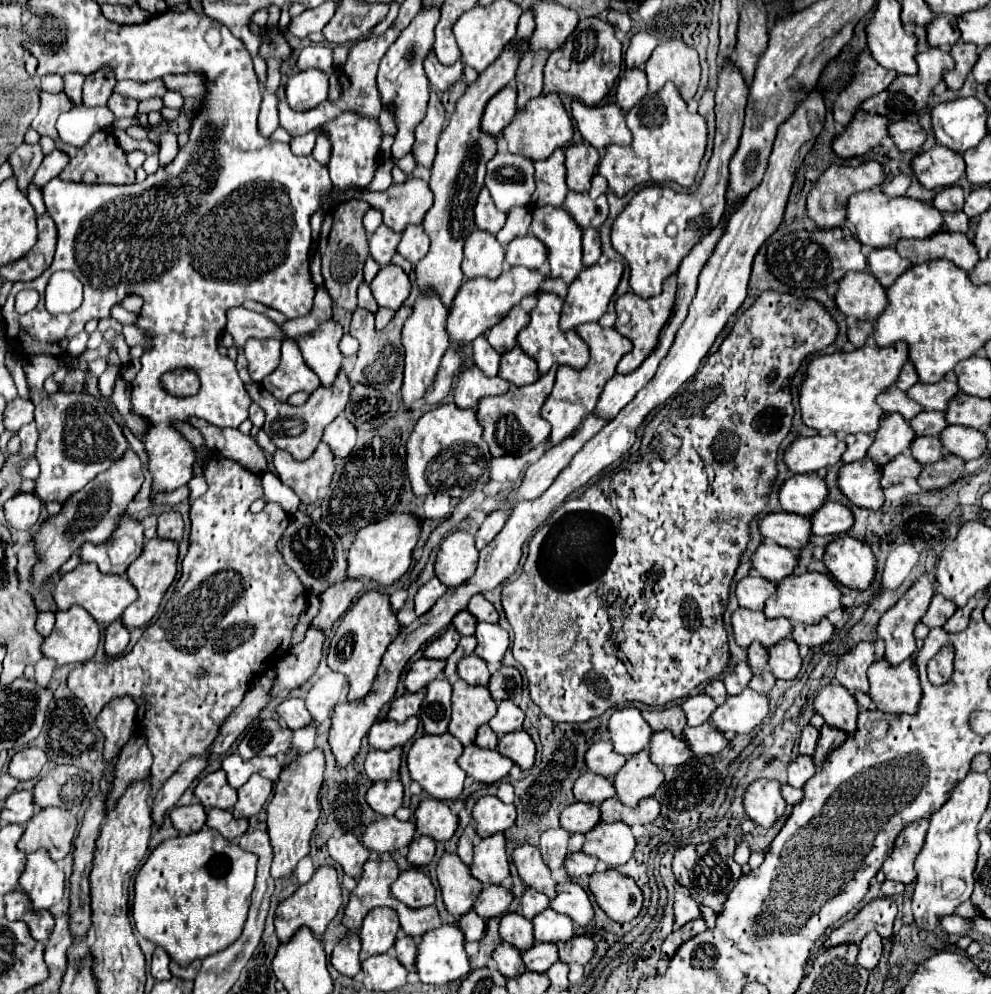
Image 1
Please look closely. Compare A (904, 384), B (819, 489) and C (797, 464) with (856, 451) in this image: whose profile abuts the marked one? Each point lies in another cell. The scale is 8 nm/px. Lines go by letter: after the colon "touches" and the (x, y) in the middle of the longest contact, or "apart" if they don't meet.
A: apart
B: apart
C: touches (846, 447)

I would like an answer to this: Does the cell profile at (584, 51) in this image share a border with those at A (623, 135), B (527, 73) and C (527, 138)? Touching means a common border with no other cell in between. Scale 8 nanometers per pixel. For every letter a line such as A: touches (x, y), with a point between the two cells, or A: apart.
A: touches (586, 103)
B: touches (542, 73)
C: touches (551, 92)

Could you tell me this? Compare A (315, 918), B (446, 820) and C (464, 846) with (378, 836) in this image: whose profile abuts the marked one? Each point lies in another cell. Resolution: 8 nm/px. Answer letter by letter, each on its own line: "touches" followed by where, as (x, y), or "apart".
A: apart
B: touches (415, 826)
C: apart

